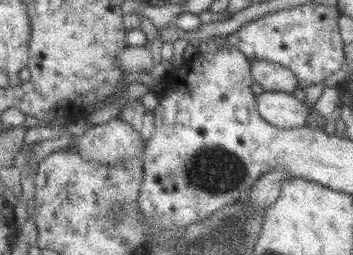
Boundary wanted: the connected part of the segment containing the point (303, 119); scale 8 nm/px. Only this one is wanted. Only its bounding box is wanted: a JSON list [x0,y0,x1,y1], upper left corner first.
[256,91,311,130]

